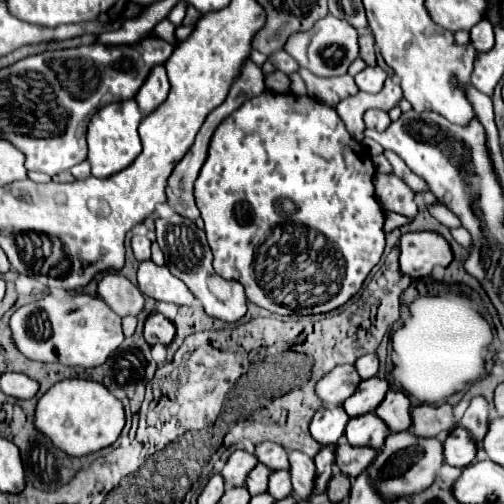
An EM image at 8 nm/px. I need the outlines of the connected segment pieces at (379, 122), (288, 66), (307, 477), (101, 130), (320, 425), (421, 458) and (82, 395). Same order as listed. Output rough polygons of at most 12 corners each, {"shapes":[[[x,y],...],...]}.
{"shapes":[[[367,110],[363,120],[373,130],[391,124],[387,112]],[[287,52],[271,54],[269,60],[277,70],[293,74],[299,68]],[[289,450],[293,492],[307,500],[313,490],[313,458]],[[135,100],[89,122],[91,174],[109,178],[141,152]],[[341,406],[321,408],[309,424],[313,440],[331,446],[343,436],[349,416]],[[387,436],[367,466],[371,486],[393,502],[435,480],[437,438]],[[67,378],[41,396],[37,428],[69,456],[111,446],[123,404]]]}

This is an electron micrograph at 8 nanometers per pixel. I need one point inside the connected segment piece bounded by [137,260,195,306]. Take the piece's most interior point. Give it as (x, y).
(162, 285)

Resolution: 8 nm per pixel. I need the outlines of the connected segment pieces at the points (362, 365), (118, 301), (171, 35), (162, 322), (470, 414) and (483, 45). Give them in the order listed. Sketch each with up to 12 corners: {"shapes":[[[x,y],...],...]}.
{"shapes":[[[365,354],[355,362],[361,380],[373,378],[379,370],[375,354]],[[117,272],[99,296],[119,316],[139,314],[139,288]],[[161,20],[155,26],[165,42],[177,46],[175,26],[169,20]],[[155,312],[145,322],[145,340],[171,344],[175,326]],[[473,398],[461,426],[475,442],[485,438],[489,404]],[[483,18],[471,28],[475,50],[493,46],[493,26]]]}

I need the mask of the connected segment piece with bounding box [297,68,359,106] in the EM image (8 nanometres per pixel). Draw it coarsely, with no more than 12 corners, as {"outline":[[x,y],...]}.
{"outline":[[297,72],[307,94],[329,106],[359,92],[353,76]]}

